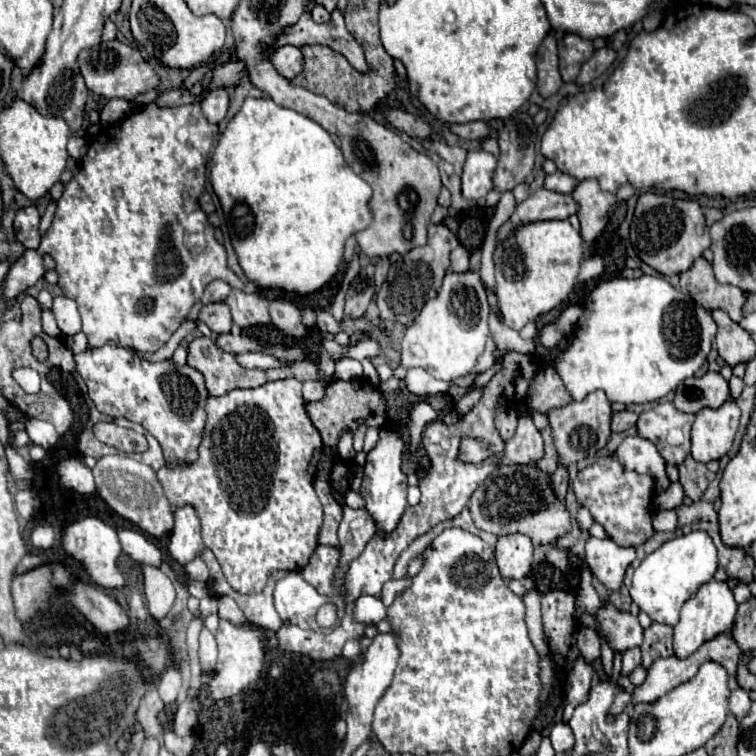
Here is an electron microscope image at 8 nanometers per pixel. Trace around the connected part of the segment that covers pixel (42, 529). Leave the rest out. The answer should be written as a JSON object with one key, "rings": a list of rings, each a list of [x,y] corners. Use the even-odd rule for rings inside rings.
{"rings":[[[38,526],[32,532],[32,544],[36,548],[50,548],[54,544],[54,532],[50,526]]]}

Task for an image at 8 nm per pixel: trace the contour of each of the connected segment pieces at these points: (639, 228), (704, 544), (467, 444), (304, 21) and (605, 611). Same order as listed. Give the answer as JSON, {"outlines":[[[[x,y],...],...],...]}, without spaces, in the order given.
{"outlines":[[[[644,192],[636,204],[630,226],[630,242],[642,262],[664,276],[672,276],[686,272],[690,264],[702,256],[702,252],[710,246],[710,234],[704,222],[704,212],[696,200],[680,200],[664,194]]],[[[690,532],[684,536],[676,536],[668,542],[664,542],[656,552],[648,554],[640,566],[634,570],[630,596],[638,604],[642,612],[646,612],[654,622],[674,626],[680,616],[682,604],[706,582],[714,578],[714,572],[718,568],[716,558],[716,546],[712,538],[702,532]]],[[[462,438],[460,442],[460,460],[470,464],[482,464],[486,458],[492,458],[494,452],[478,438]]],[[[338,10],[332,12],[332,20],[326,24],[314,24],[308,12],[302,14],[300,22],[288,26],[288,30],[284,30],[284,34],[280,34],[280,38],[276,40],[276,46],[282,46],[282,44],[292,44],[298,48],[304,44],[322,44],[322,46],[328,46],[328,48],[344,54],[348,58],[348,62],[360,74],[368,72],[364,50],[354,40],[354,36],[346,30],[344,18]]],[[[612,602],[600,604],[596,610],[596,620],[598,620],[598,634],[608,642],[608,646],[616,654],[624,654],[630,648],[636,648],[642,644],[642,626],[636,616],[630,612],[616,610]]]]}

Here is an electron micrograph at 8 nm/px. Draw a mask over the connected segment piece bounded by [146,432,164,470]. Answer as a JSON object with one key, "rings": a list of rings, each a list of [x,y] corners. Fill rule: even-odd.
{"rings":[[[146,432],[146,438],[148,438],[148,444],[150,444],[150,468],[158,470],[164,466],[164,456],[162,456],[162,448],[160,444],[156,442],[156,438],[152,438],[148,432]]]}

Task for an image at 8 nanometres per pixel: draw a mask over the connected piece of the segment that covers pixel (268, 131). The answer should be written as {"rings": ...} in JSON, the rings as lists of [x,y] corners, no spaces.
{"rings":[[[272,98],[244,100],[220,136],[212,160],[210,182],[226,214],[238,262],[246,278],[262,288],[282,288],[298,294],[320,290],[338,272],[348,236],[372,222],[368,206],[372,190],[344,162],[342,150],[330,134],[308,116],[284,108]]]}

